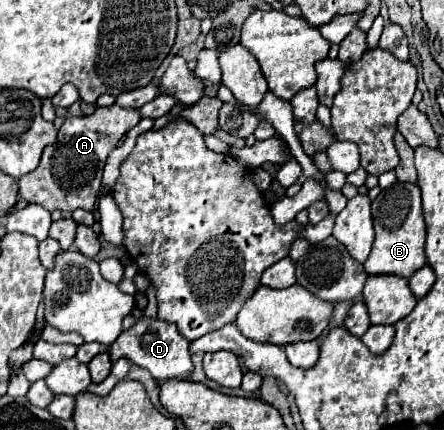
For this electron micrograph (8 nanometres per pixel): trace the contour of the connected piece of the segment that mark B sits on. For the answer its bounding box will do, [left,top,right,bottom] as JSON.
[364,181,426,279]

